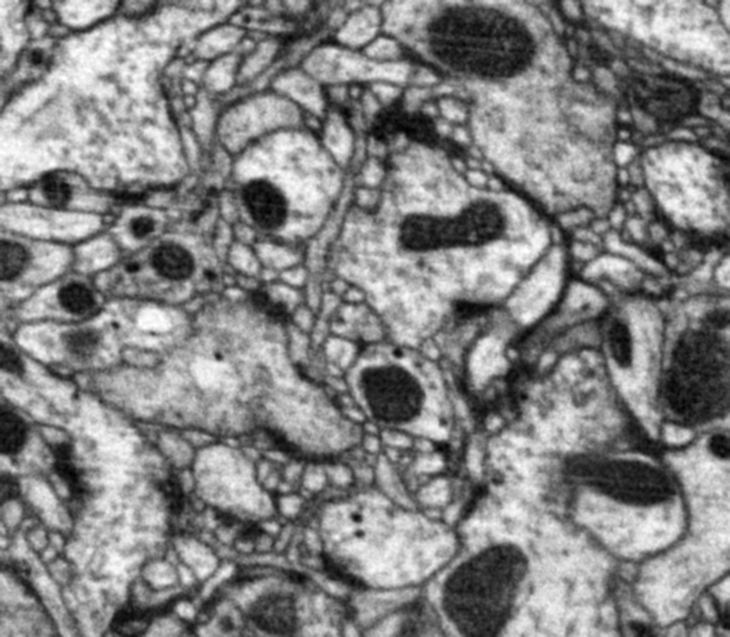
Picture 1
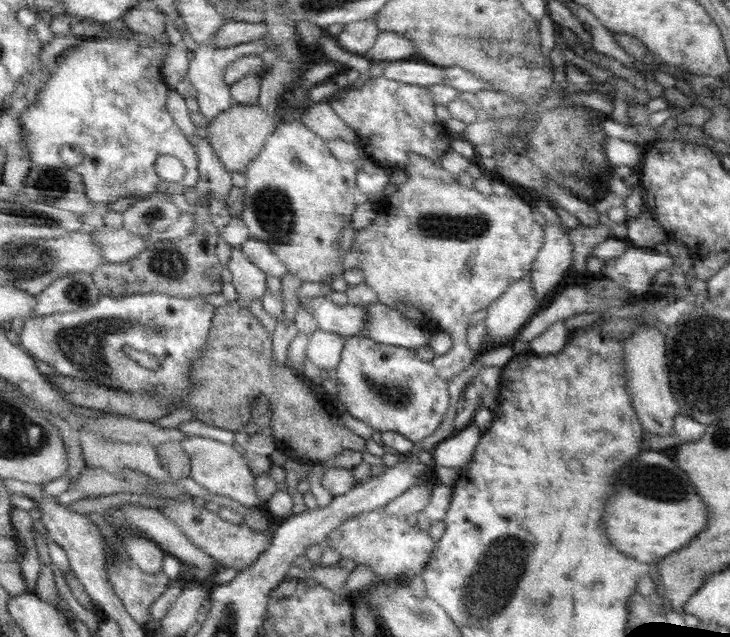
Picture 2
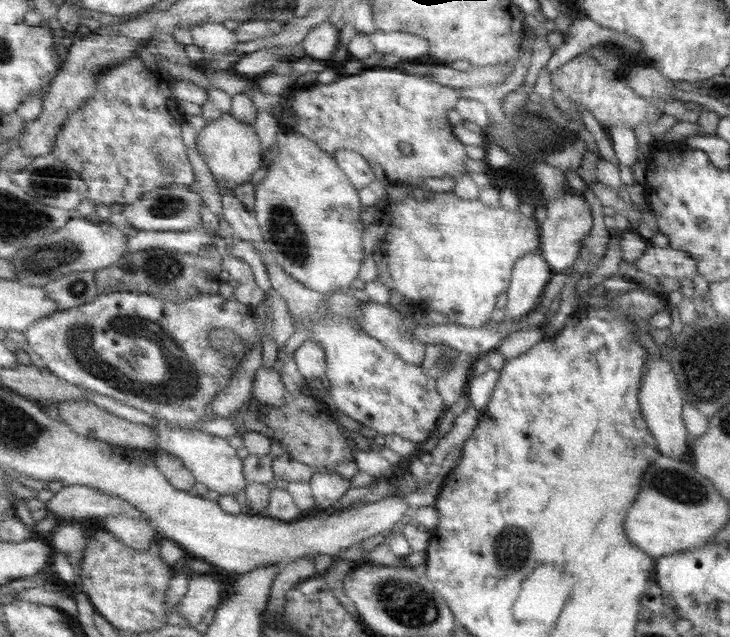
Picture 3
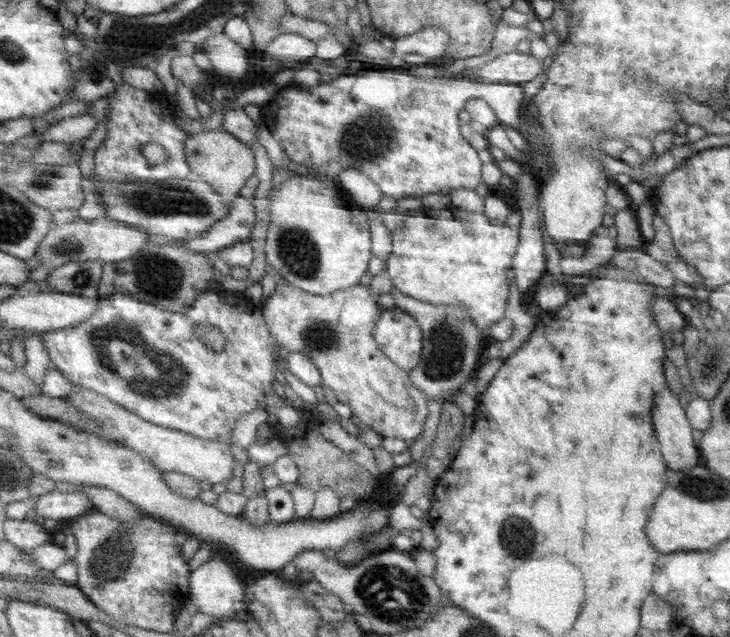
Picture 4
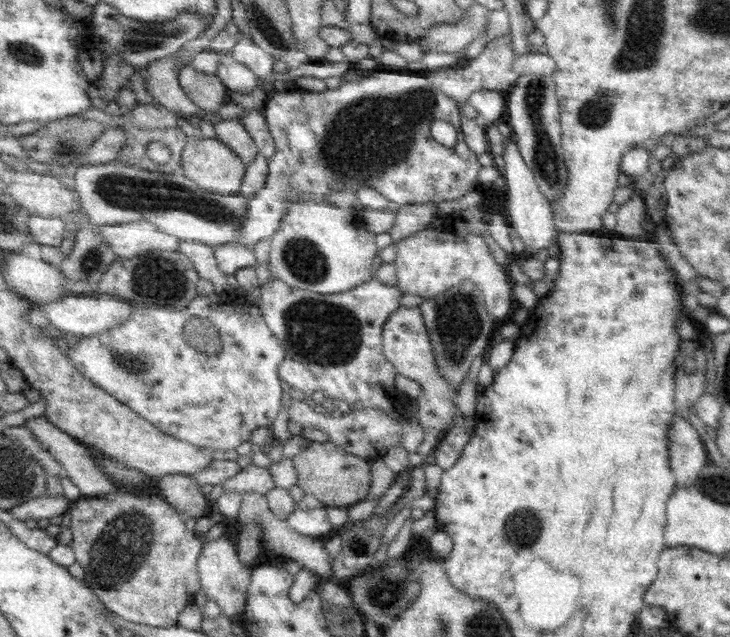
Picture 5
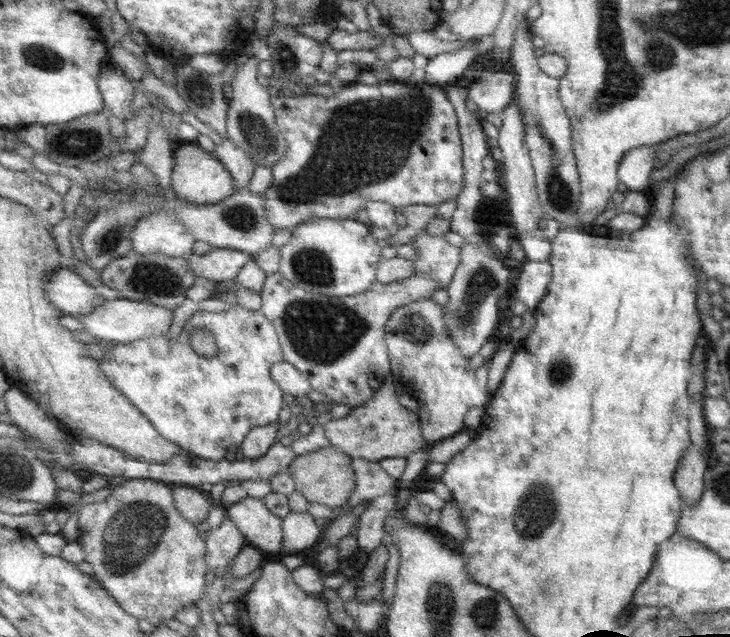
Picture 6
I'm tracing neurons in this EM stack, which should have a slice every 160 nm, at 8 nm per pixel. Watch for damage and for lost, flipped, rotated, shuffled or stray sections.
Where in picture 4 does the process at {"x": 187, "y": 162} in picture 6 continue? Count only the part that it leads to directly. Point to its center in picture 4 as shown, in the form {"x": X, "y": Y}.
{"x": 222, "y": 160}

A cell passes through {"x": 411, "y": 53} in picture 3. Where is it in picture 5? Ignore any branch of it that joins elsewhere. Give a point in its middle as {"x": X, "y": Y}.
{"x": 452, "y": 37}

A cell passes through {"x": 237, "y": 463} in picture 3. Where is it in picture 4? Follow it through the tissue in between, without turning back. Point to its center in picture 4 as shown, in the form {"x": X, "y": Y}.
{"x": 172, "y": 450}

